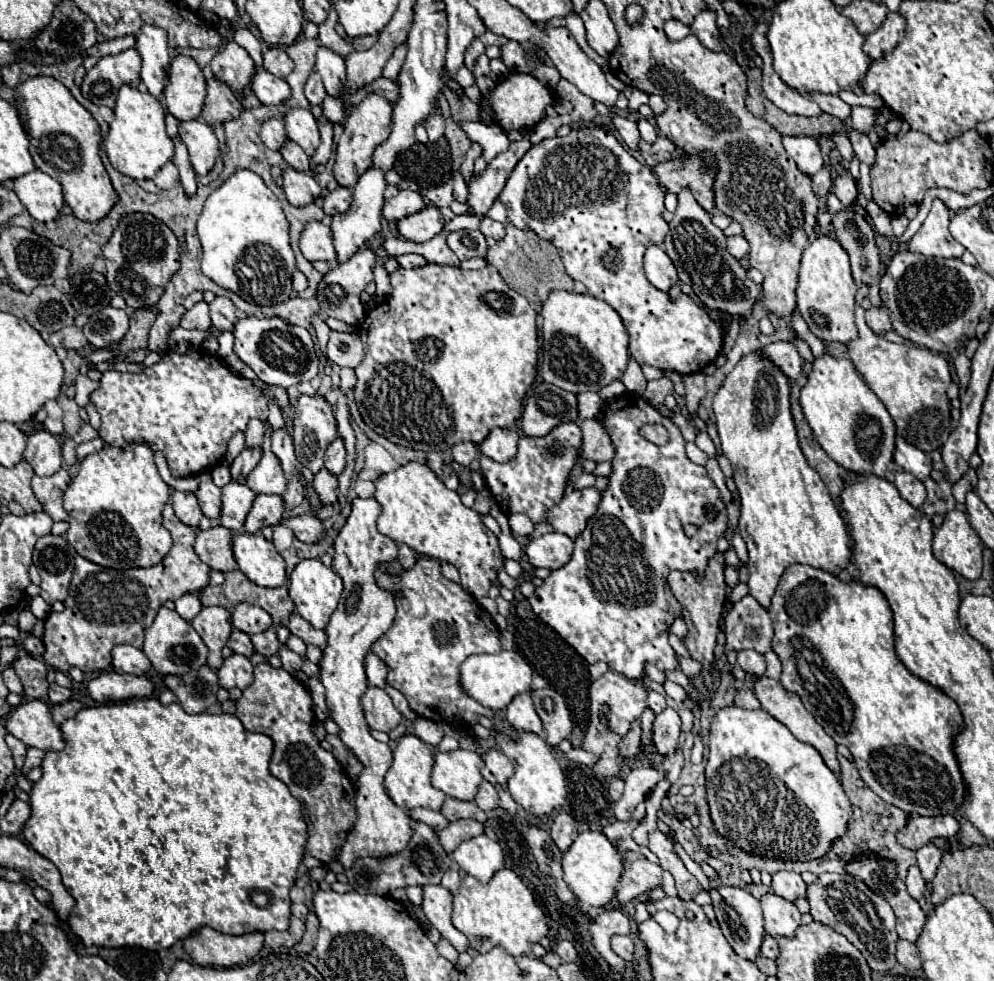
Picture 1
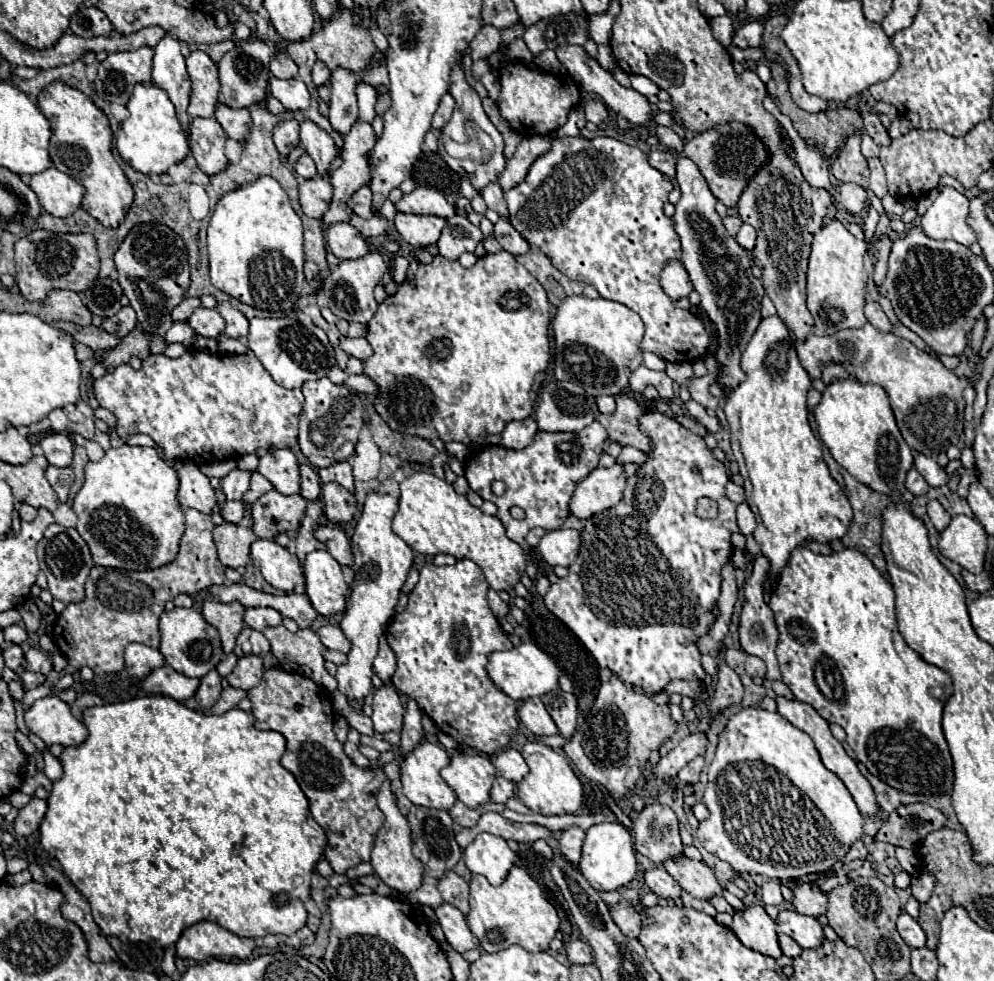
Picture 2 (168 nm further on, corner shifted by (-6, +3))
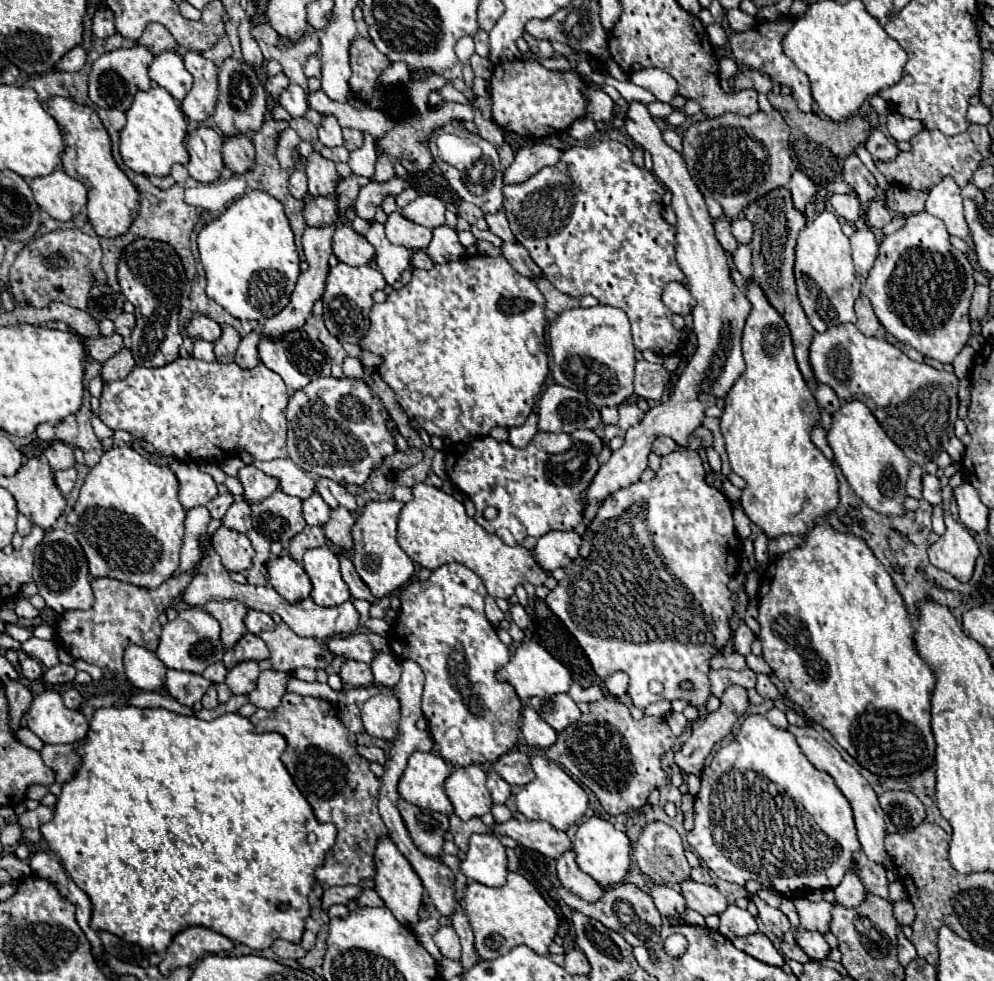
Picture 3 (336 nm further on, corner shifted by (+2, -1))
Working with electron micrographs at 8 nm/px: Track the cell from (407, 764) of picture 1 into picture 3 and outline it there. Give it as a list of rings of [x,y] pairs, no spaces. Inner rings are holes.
[[[416,751],[410,755],[408,765],[400,777],[398,793],[402,799],[420,809],[450,815],[452,803],[444,793],[444,779],[450,773],[452,767],[440,755]]]

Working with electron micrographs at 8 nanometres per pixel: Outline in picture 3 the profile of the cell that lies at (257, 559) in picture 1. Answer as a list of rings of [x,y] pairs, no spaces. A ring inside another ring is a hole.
[[[290,555],[272,557],[266,563],[266,579],[290,603],[306,599],[312,589],[312,583],[306,571]]]

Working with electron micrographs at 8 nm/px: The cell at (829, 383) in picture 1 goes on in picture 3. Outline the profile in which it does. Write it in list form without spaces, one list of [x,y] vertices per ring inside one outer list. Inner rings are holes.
[[[846,401],[832,415],[832,427],[826,431],[826,441],[834,451],[834,461],[842,469],[852,491],[874,511],[882,515],[904,515],[904,483],[910,471],[910,461],[902,449],[880,429],[876,417],[862,401]]]

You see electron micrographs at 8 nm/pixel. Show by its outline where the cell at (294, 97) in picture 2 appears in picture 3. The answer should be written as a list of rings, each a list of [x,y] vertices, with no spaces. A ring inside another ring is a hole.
[[[288,85],[278,97],[278,105],[284,107],[292,117],[302,117],[308,109],[308,99],[300,85]]]

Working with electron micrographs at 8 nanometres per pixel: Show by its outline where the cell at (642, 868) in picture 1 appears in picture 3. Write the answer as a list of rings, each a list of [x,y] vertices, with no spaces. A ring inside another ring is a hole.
[[[654,885],[650,889],[650,897],[656,905],[656,909],[666,915],[666,917],[672,917],[672,915],[682,915],[684,909],[686,909],[686,903],[684,903],[684,897],[674,891],[672,887],[668,885]]]

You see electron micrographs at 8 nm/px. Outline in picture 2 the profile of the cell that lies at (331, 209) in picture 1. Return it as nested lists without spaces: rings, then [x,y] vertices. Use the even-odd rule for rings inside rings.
[[[364,185],[362,189],[358,189],[352,199],[350,199],[350,207],[354,209],[356,215],[364,217],[364,219],[370,219],[374,217],[374,209],[372,209],[372,189],[368,185]]]

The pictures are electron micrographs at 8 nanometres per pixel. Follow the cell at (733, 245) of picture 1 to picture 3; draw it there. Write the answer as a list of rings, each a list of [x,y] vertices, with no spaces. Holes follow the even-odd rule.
[[[746,219],[732,221],[732,235],[736,237],[736,241],[740,245],[748,245],[750,239],[752,239],[752,223],[746,221]]]

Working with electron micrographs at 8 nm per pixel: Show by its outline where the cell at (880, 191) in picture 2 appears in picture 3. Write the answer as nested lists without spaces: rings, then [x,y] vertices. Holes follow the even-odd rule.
[[[876,197],[868,203],[868,213],[866,213],[866,219],[870,223],[870,227],[874,229],[882,229],[886,223],[892,221],[892,215],[890,211],[886,209],[886,199],[884,197]]]

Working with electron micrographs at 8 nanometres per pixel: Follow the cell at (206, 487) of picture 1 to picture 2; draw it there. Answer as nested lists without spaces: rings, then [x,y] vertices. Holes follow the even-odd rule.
[[[226,501],[222,507],[220,507],[220,515],[224,517],[224,521],[228,523],[240,523],[242,517],[244,517],[244,503],[242,501]]]

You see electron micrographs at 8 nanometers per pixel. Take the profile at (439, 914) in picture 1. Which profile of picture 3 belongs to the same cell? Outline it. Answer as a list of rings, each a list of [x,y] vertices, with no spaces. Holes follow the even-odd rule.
[[[450,925],[440,927],[434,935],[434,941],[436,941],[436,945],[444,957],[460,959],[460,939],[458,939],[454,927],[450,927]]]

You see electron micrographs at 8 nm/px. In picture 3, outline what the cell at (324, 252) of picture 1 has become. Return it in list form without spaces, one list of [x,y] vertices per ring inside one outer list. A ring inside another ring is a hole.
[[[340,223],[332,237],[332,249],[338,261],[346,265],[366,265],[374,257],[374,247],[350,225]]]

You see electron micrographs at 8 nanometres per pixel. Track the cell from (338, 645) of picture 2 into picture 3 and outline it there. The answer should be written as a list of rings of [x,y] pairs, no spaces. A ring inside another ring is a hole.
[[[370,631],[352,633],[348,637],[330,637],[326,645],[334,657],[346,657],[362,663],[370,663],[378,651],[384,651],[384,653],[390,651],[388,641]]]

